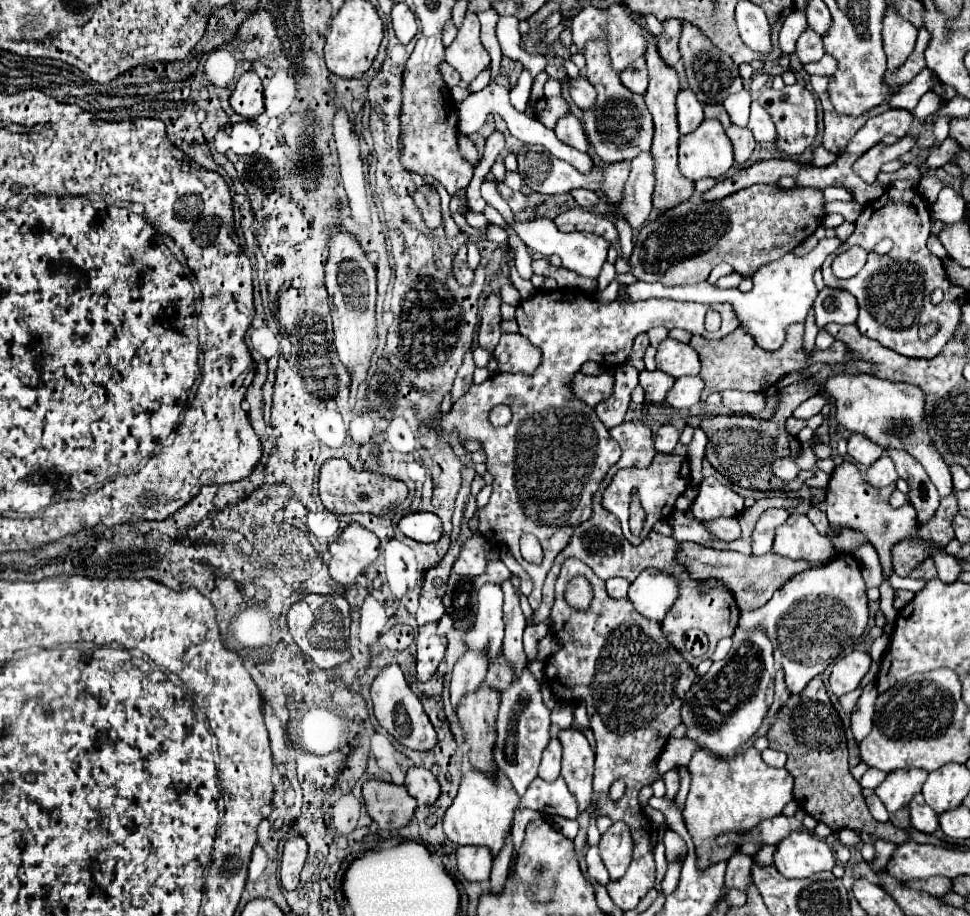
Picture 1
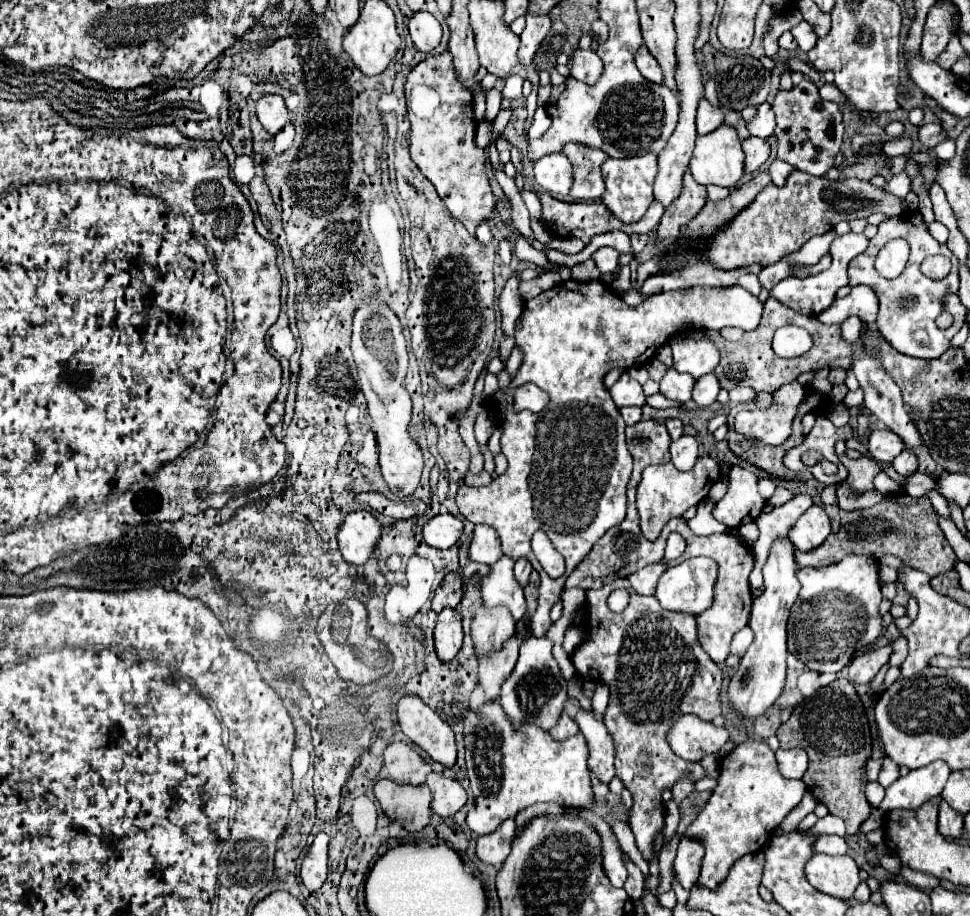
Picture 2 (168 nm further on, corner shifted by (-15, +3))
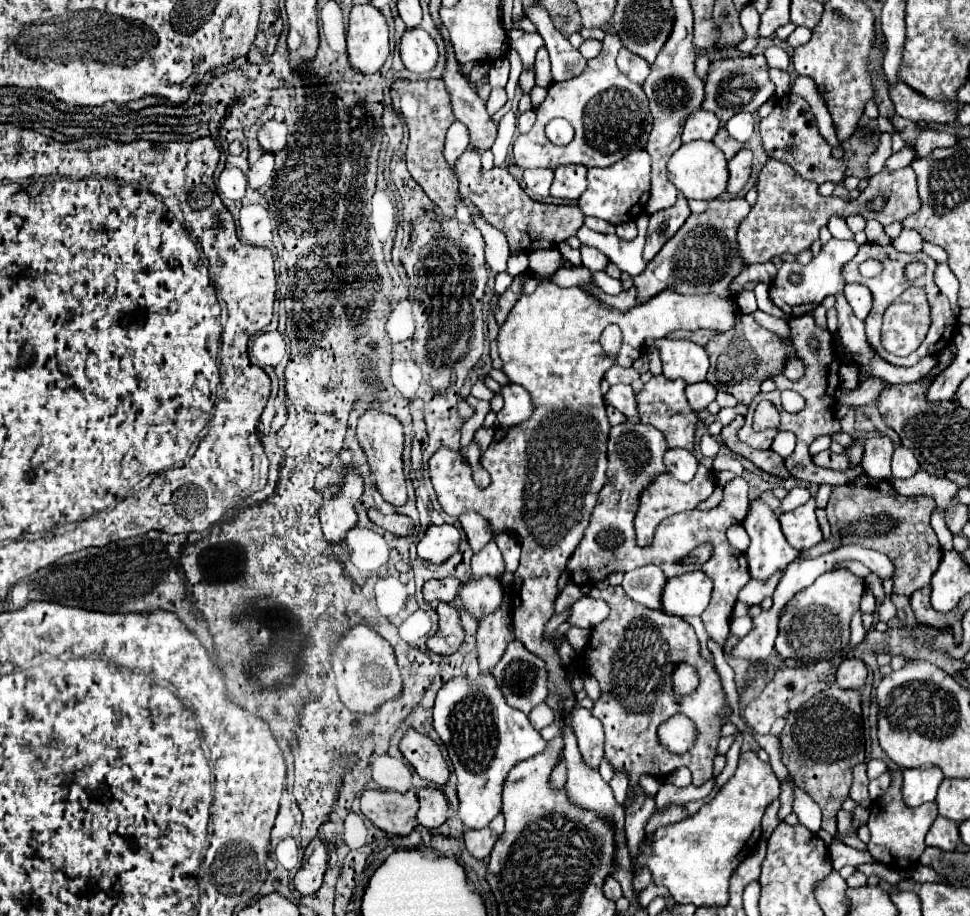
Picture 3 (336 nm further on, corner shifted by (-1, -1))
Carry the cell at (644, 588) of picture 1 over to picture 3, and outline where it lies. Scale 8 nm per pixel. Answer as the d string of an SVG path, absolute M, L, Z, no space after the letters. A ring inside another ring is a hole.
M686 572L674 578L668 578L662 588L662 608L666 614L690 618L700 616L712 594L712 580L702 572Z

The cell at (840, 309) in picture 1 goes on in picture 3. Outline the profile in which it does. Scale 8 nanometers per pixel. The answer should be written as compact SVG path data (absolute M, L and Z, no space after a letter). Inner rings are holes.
M846 284L844 286L844 296L846 296L848 304L852 306L854 314L860 320L866 320L866 316L870 314L870 308L872 308L870 290L866 286L862 286L862 284Z

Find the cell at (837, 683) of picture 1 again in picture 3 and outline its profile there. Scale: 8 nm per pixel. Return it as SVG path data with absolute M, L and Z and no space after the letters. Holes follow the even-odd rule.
M846 658L836 670L836 684L840 688L860 688L866 682L868 670L864 660L860 658Z

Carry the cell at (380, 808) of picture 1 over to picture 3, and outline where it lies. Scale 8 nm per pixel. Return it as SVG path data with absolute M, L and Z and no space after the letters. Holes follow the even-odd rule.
M364 790L360 796L362 814L380 830L396 836L408 836L414 830L418 812L416 792L380 792Z

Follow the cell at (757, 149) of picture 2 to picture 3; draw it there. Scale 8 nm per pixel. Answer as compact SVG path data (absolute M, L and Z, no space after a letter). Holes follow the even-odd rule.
M742 148L730 162L728 162L728 170L730 170L730 180L728 180L728 192L730 194L738 194L744 184L750 178L750 166L752 166L752 152L748 148Z

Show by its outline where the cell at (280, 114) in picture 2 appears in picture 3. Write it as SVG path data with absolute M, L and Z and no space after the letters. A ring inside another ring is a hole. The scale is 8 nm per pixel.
M268 120L258 130L258 142L266 152L276 152L286 146L286 134L288 134L288 130L286 130L284 122Z

